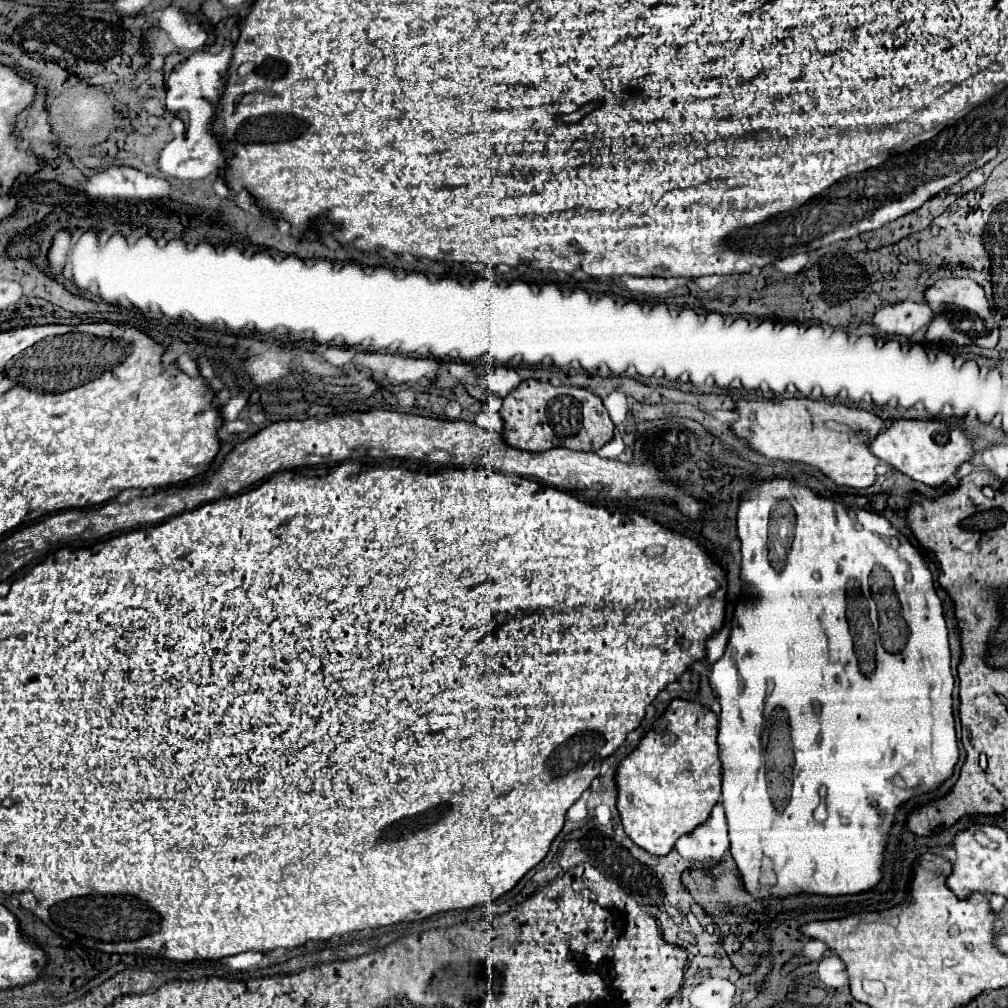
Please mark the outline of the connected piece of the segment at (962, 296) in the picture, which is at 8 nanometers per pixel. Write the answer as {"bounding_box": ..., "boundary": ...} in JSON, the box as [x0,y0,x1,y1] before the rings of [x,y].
{"bounding_box":[924,278,998,348],"boundary":[[[948,278],[938,280],[936,284],[924,290],[924,302],[934,310],[934,318],[926,330],[928,342],[942,342],[954,346],[980,346],[992,348],[998,342],[998,324],[990,310],[990,304],[984,296],[984,290],[966,278]]]}

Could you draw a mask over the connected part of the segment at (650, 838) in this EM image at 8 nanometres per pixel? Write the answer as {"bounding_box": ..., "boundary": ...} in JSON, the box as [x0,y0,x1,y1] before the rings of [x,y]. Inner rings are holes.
{"bounding_box":[618,698,722,854],"boundary":[[[676,698],[664,710],[662,720],[618,764],[618,812],[622,826],[634,844],[650,854],[668,854],[674,842],[706,822],[712,806],[720,800],[722,764],[718,758],[716,714],[686,698]]]}

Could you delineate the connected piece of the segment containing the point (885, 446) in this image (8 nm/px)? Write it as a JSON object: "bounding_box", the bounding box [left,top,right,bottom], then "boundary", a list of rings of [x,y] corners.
{"bounding_box":[868,418,974,486],"boundary":[[[894,418],[882,428],[882,432],[876,438],[868,442],[868,446],[870,452],[878,456],[882,462],[928,486],[944,484],[950,476],[954,476],[956,468],[962,462],[968,462],[974,456],[970,442],[958,428],[950,428],[944,422],[936,420]]]}

